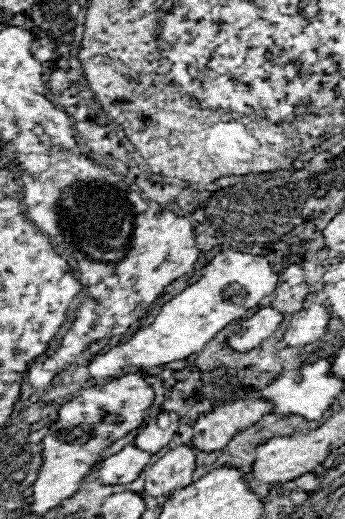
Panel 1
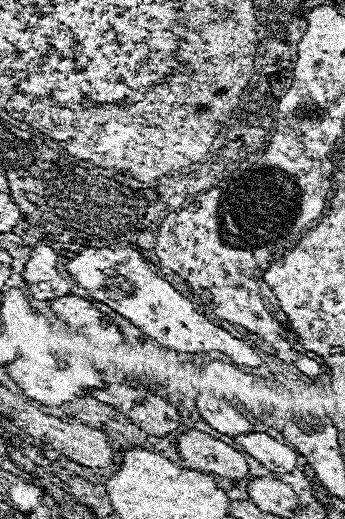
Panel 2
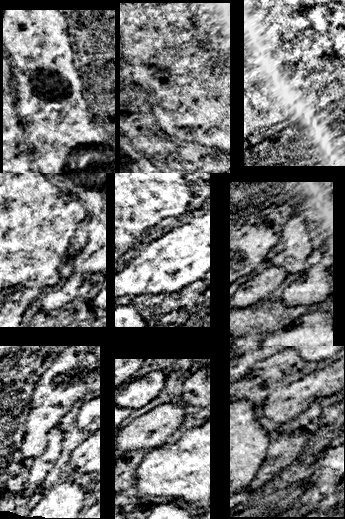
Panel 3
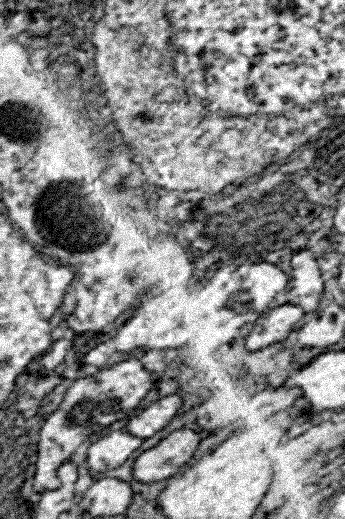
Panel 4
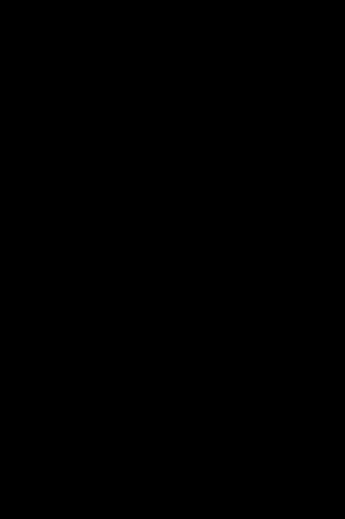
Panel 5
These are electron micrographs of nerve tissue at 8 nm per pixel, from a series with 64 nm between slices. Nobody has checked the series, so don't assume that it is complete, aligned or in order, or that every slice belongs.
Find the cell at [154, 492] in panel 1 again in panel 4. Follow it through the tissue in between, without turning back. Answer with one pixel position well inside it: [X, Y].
[160, 463]

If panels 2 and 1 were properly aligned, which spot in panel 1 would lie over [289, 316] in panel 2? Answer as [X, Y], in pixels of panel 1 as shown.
[60, 322]

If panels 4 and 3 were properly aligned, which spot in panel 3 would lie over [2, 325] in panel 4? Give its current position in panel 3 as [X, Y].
[15, 258]

